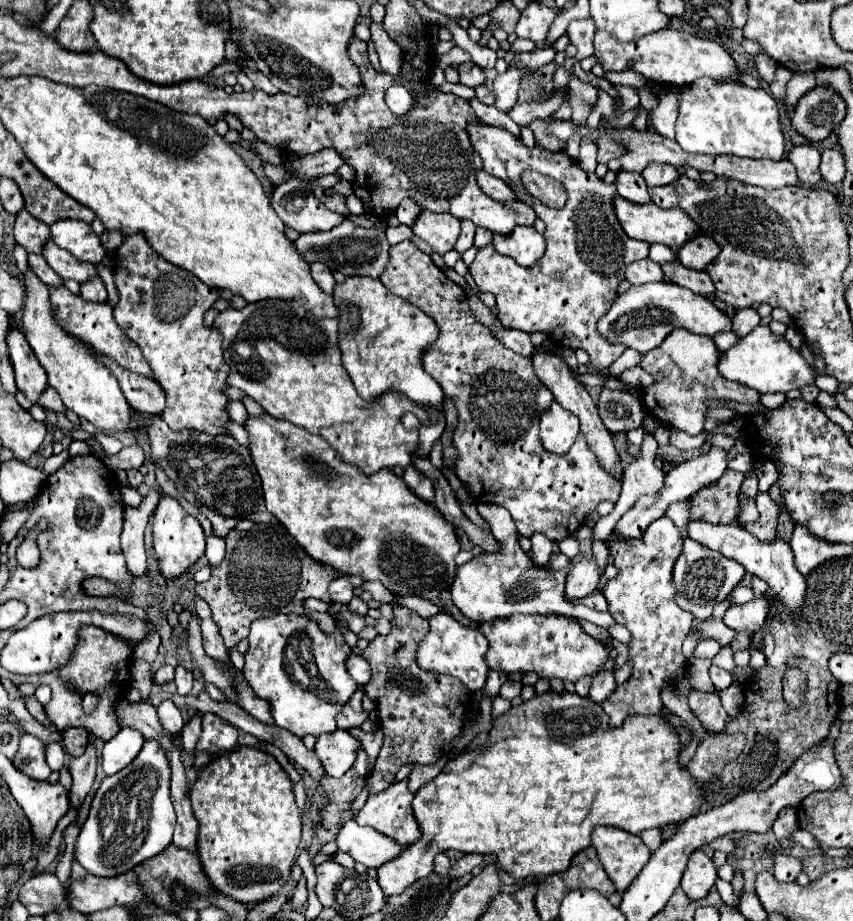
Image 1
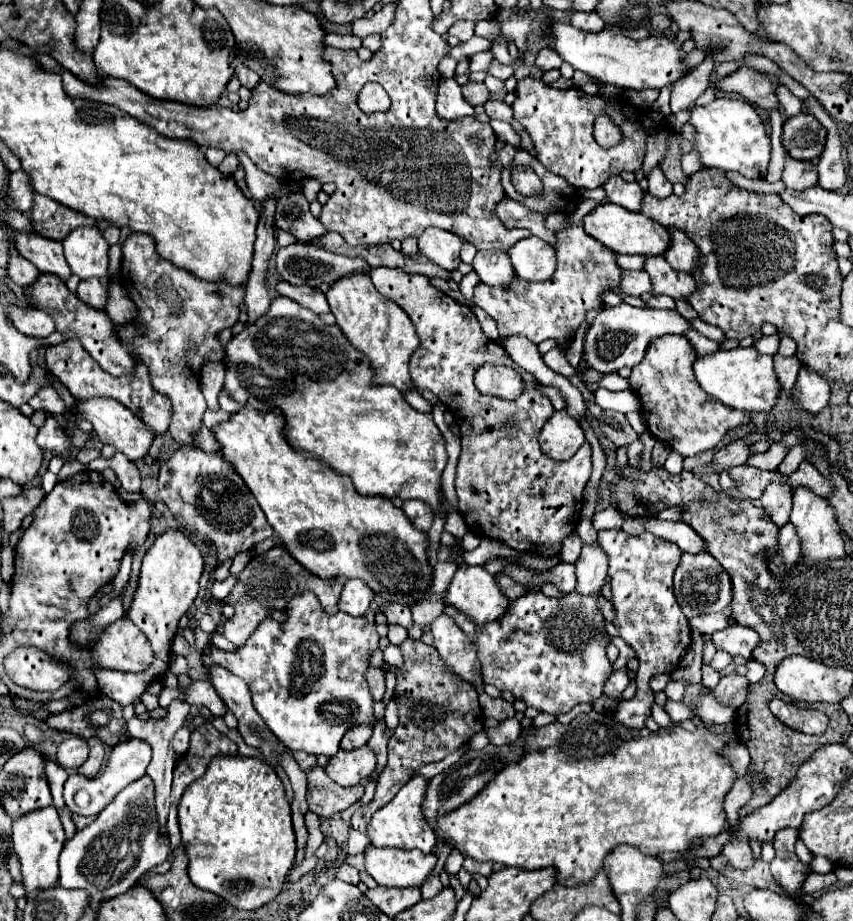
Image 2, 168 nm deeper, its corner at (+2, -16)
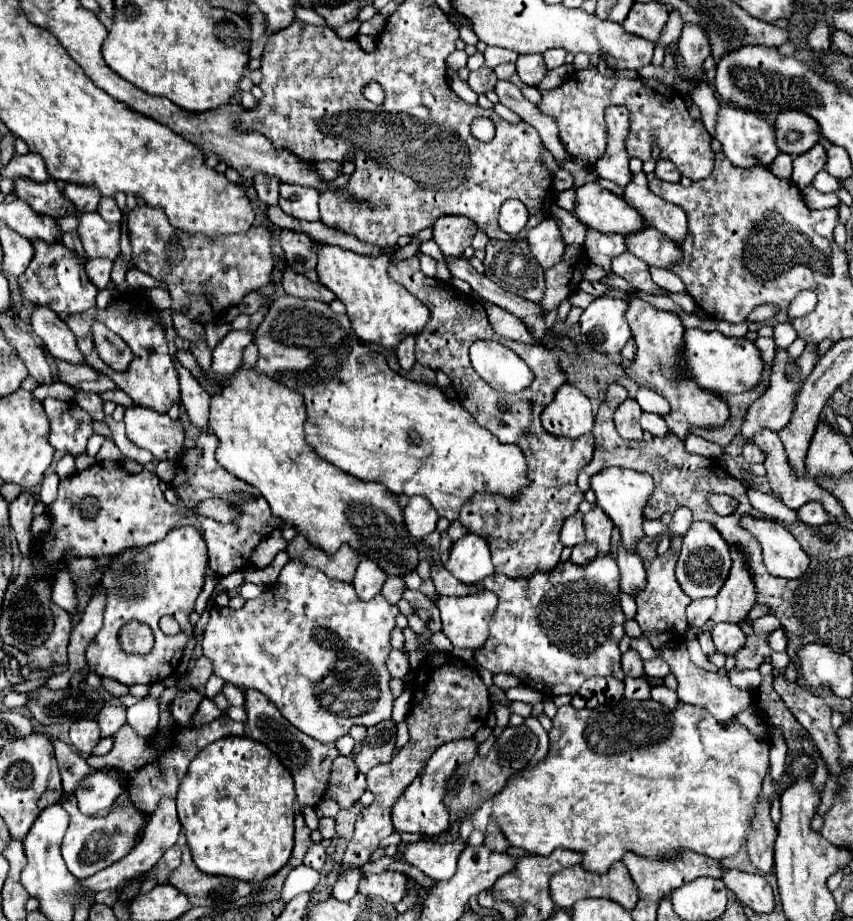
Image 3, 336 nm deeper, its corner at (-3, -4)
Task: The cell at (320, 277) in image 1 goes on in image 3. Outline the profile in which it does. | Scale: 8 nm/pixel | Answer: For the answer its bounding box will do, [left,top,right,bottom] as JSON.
[282,270,336,302]

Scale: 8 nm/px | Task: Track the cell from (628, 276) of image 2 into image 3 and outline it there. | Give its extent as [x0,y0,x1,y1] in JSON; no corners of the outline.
[612,252,662,294]

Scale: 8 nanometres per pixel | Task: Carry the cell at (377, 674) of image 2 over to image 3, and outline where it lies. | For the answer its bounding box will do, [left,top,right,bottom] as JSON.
[386,650,410,678]

